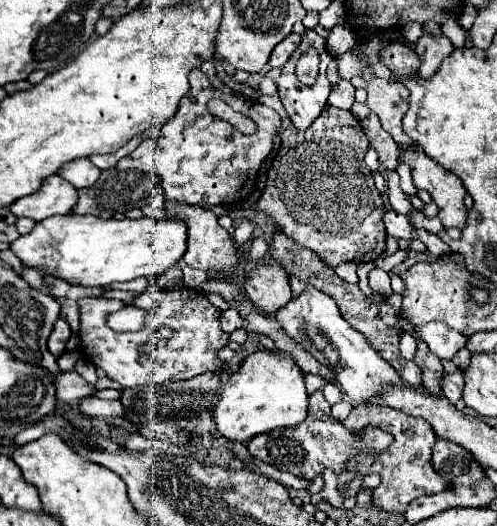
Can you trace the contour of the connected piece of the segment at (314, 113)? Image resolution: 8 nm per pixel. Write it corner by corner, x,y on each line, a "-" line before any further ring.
306,31
306,33
308,33
308,45
314,45
314,47
318,49
318,53
320,53
320,75
318,75
316,85
314,85
314,87
306,87
306,85
302,85
302,83
296,79
296,61
298,61
298,57
300,57
300,55
304,53
304,49
306,49
304,43
299,45
292,53
292,57
288,59
288,63
282,67
280,79
276,81
276,85
278,85
278,95
280,95
280,99
282,99
284,107
286,107
286,113
288,113
288,117
290,117
290,121
294,123
294,127
296,127
298,131
306,131
306,129
312,125
312,121
324,111
324,107
326,107
326,97
328,97
328,93
330,93
330,87
332,87
332,83
330,83
328,77
326,77
326,67
328,67
328,63
332,61
332,55
326,51
326,39
322,39
316,31

